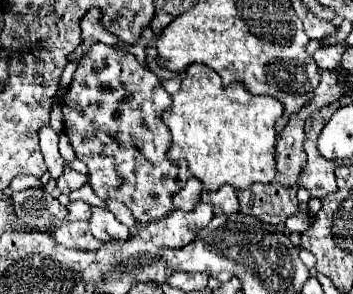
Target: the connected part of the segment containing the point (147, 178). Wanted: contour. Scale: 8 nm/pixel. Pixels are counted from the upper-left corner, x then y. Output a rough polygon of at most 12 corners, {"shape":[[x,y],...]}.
{"shape":[[93,44],[61,98],[93,192],[143,224],[187,182],[171,96]]}

